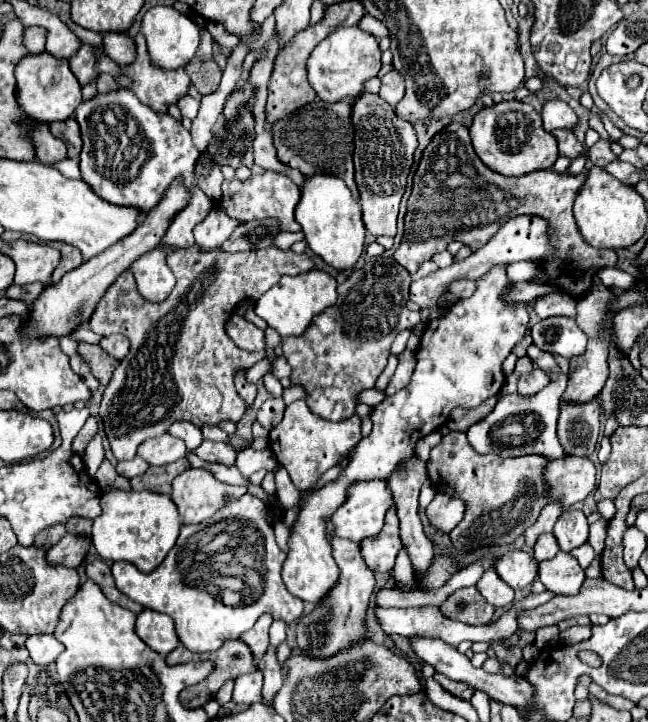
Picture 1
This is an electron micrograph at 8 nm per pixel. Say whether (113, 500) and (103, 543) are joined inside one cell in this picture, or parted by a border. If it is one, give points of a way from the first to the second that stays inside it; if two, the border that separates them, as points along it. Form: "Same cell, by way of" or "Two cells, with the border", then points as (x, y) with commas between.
Same cell, by way of (108, 522)

